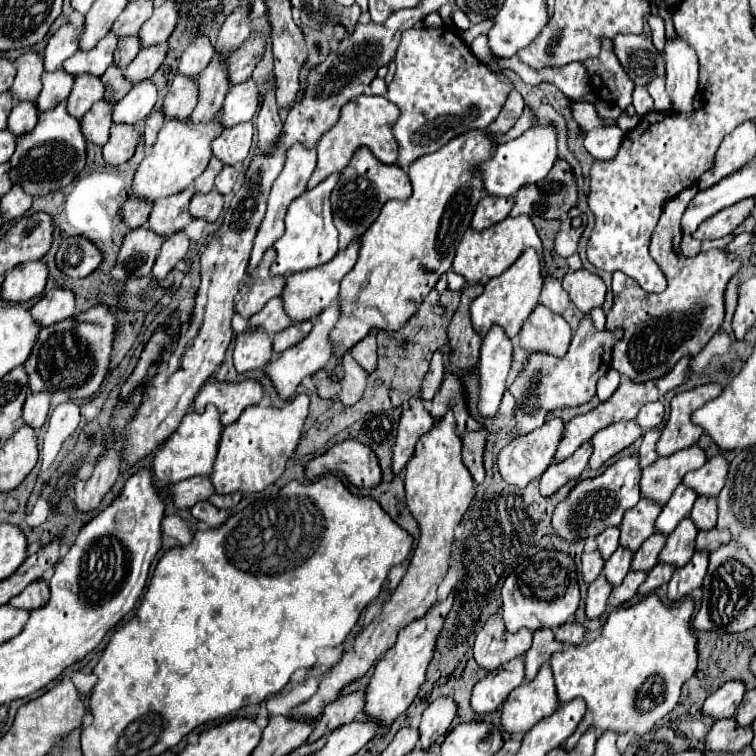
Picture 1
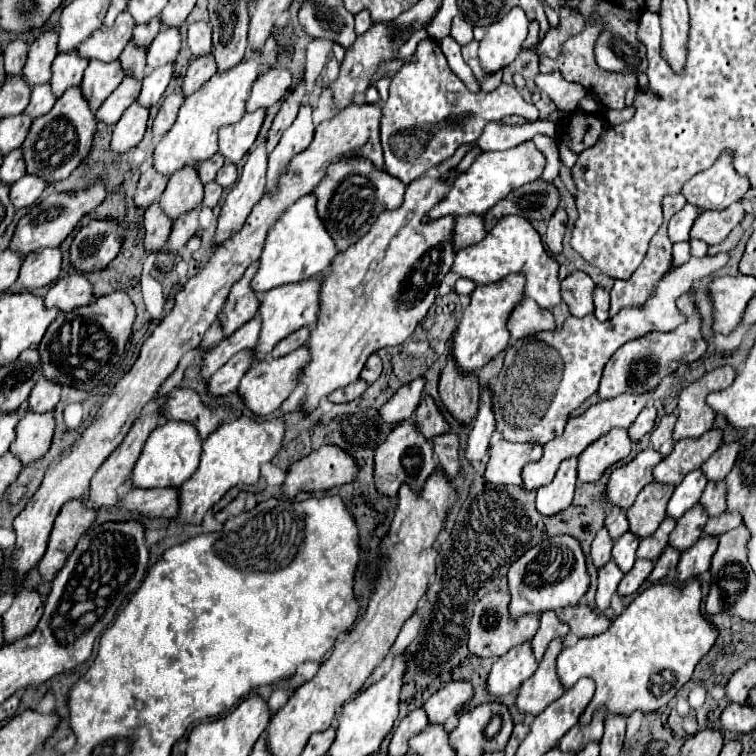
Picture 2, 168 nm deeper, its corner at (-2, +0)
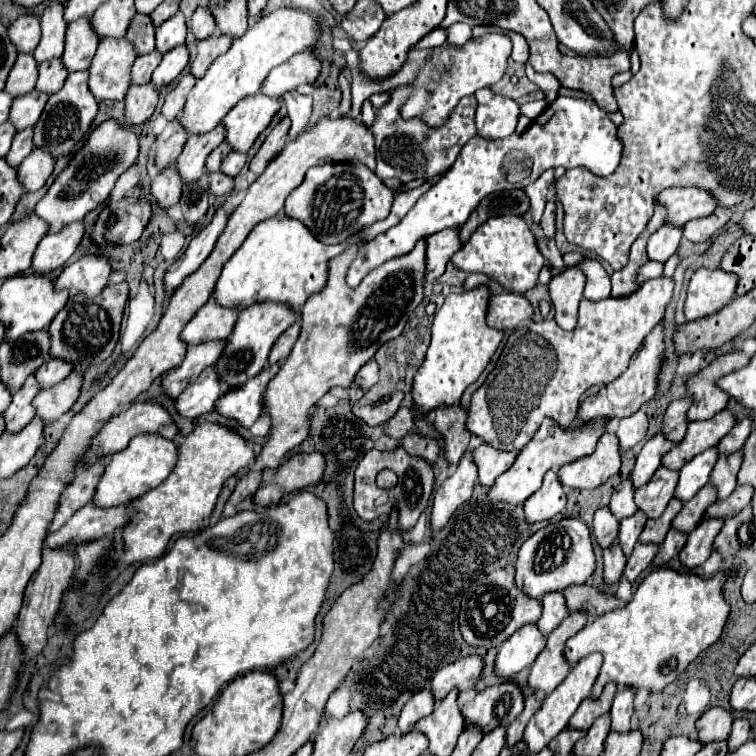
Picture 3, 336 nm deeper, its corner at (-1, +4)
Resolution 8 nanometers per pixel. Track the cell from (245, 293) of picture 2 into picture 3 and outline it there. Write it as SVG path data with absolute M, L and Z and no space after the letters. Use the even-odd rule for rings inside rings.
M210 298L208 304L200 308L196 316L184 326L180 338L188 346L212 340L224 340L226 336L230 336L230 328L234 326L236 318L238 312L226 312L226 308L218 308L214 304L214 298Z

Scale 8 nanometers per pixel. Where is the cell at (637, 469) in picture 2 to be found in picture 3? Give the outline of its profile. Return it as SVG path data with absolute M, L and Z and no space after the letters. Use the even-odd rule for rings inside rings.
M662 432L656 434L656 436L652 436L644 444L642 452L636 458L636 466L634 466L632 474L630 474L630 480L632 480L634 488L640 488L640 486L648 484L648 480L654 476L654 472L662 464L662 456L666 452L670 452L674 446L676 446L676 442L670 442L668 438L664 438Z

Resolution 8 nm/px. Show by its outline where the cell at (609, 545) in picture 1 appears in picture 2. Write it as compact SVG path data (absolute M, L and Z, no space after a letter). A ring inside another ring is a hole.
M611 508L611 512L605 518L605 528L607 528L611 540L619 540L629 530L625 512L619 512L617 508Z

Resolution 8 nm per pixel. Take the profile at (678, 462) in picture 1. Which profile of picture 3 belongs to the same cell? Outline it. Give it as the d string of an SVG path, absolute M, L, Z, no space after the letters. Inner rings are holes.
M730 410L718 412L710 420L690 422L684 440L680 444L676 444L674 450L670 450L662 458L662 466L670 468L670 470L680 470L694 456L716 446L734 428L734 424L736 424L736 416Z

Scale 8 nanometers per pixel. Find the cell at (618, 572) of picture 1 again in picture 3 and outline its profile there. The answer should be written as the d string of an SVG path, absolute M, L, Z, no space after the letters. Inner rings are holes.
M636 512L624 520L620 520L620 534L618 534L618 540L620 540L620 546L624 550L626 556L630 556L634 544L638 542L638 536L642 534L644 530L644 524L646 524L646 514L644 512Z

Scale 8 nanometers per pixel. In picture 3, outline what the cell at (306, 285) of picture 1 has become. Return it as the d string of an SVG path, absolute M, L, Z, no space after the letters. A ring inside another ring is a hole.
M254 304L254 308L246 308L246 312L238 314L238 320L226 340L226 350L216 360L214 370L224 388L240 388L246 380L254 378L258 372L264 370L268 362L268 354L276 338L296 320L286 312L286 306L280 304Z

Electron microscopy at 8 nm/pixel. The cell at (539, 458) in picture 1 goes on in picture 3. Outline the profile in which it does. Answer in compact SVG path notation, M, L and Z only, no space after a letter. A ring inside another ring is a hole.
M480 444L472 448L472 460L478 466L478 484L482 486L494 484L494 480L502 472L506 472L506 468L510 468L514 456L516 452L498 452L490 448L490 444Z

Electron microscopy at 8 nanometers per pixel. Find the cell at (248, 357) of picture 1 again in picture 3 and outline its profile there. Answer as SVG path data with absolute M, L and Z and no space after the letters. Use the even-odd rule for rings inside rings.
M210 366L184 388L184 392L174 400L174 406L182 418L194 420L210 412L220 394L222 392L220 392L218 376L214 376L214 368Z

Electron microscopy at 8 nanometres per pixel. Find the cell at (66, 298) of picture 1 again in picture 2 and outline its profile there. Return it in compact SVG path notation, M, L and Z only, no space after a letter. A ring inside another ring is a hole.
M71 274L57 280L45 294L45 308L59 308L61 312L71 312L79 306L91 302L93 288L83 278L83 274Z

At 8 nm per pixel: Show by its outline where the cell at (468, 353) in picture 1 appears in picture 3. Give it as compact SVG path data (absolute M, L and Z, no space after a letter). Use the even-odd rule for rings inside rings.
M458 404L454 408L438 408L434 416L434 428L444 440L444 458L450 466L456 466L468 450L470 434L466 432L466 410Z

